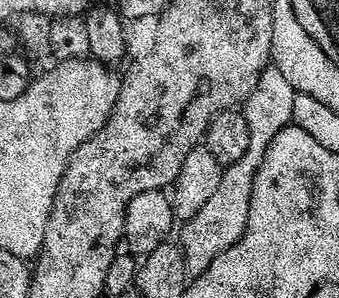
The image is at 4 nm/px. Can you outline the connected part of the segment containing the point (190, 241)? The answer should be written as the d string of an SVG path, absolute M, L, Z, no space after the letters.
M271 67L264 72L258 87L254 87L254 91L242 106L243 115L250 129L250 149L246 152L243 164L230 166L229 169L224 171L222 184L218 186L218 192L210 198L210 203L206 203L206 207L202 211L198 211L198 215L194 215L194 223L183 226L187 232L188 262L190 262L193 271L201 272L203 267L208 266L208 262L217 258L217 254L223 253L225 249L228 249L228 245L237 242L242 231L245 230L246 223L250 223L250 207L254 199L254 181L258 179L260 165L266 159L268 148L274 143L274 139L278 139L280 132L287 125L293 124L294 121L294 101L298 89L292 86L292 81L286 74L287 72L284 69L273 69Z

